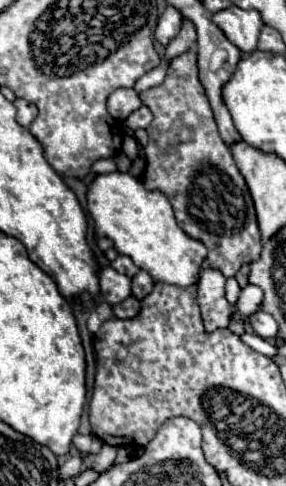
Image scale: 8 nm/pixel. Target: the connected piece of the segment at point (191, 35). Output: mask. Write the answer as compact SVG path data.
M183 17L183 25L181 25L181 31L179 31L179 35L167 45L167 53L165 53L165 59L167 61L171 61L173 57L177 57L177 55L181 55L181 53L185 53L193 43L195 43L195 39L197 39L197 33L195 33L195 25L187 19L187 17Z

